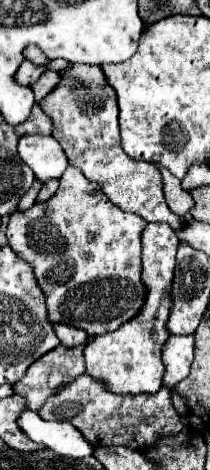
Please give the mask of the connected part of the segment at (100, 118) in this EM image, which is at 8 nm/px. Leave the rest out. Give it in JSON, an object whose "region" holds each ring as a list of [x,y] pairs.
{"region":[[[73,64],[67,72],[63,72],[63,82],[51,92],[47,94],[39,106],[43,108],[43,112],[47,116],[51,116],[53,120],[53,138],[61,144],[63,152],[67,154],[69,162],[73,166],[77,166],[87,180],[97,182],[103,190],[103,194],[119,208],[131,214],[137,214],[141,218],[145,218],[147,222],[167,222],[175,232],[183,230],[187,226],[187,218],[179,216],[175,212],[169,210],[167,202],[165,202],[165,194],[163,194],[163,178],[161,172],[157,170],[157,166],[149,164],[149,162],[137,162],[133,158],[129,158],[123,148],[121,148],[121,140],[119,140],[119,108],[117,108],[117,98],[113,94],[113,88],[107,86],[105,76],[101,74],[99,66],[89,66],[89,64]]]}

